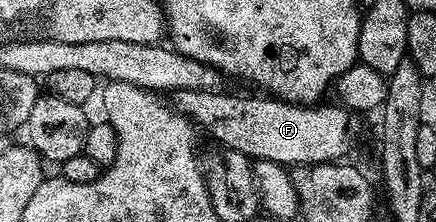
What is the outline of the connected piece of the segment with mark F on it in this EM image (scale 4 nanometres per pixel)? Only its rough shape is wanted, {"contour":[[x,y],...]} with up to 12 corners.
{"contour":[[178,90],[225,151],[289,168],[347,159],[344,106]]}

